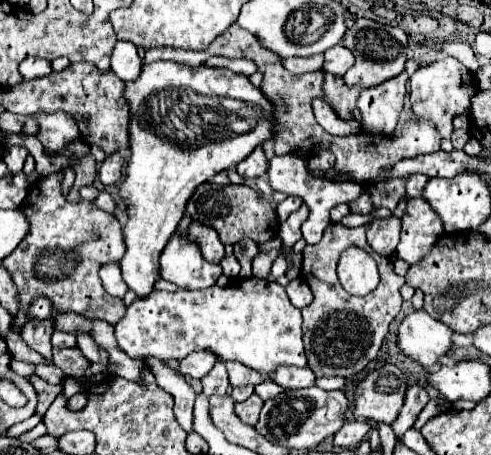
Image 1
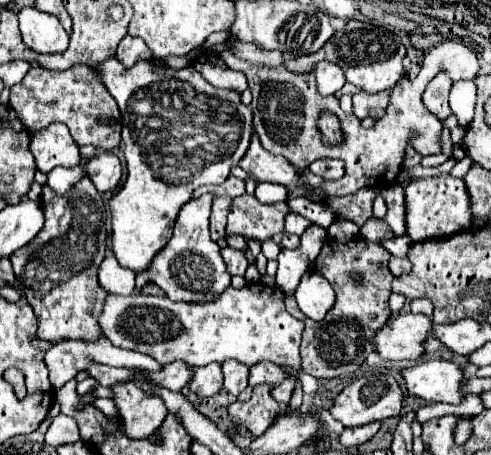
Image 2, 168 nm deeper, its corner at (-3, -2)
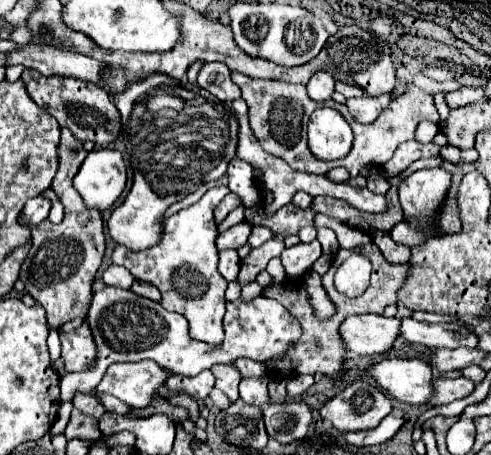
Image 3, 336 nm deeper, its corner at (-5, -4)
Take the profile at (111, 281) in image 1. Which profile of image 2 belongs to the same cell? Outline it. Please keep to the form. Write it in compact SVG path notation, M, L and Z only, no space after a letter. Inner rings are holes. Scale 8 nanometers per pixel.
M109 254L101 266L99 266L99 284L109 292L109 294L121 294L127 296L133 292L135 286L135 272L121 268L117 258Z

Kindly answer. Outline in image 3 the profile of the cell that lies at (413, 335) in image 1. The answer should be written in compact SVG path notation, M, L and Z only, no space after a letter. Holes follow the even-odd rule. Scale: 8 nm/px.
M361 314L343 320L339 334L347 350L361 356L381 356L393 348L399 334L399 318L381 314Z

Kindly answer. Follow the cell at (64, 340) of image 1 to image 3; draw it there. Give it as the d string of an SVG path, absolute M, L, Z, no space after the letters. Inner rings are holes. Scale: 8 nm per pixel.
M151 360L111 364L97 386L99 394L111 394L133 408L145 408L169 372Z

